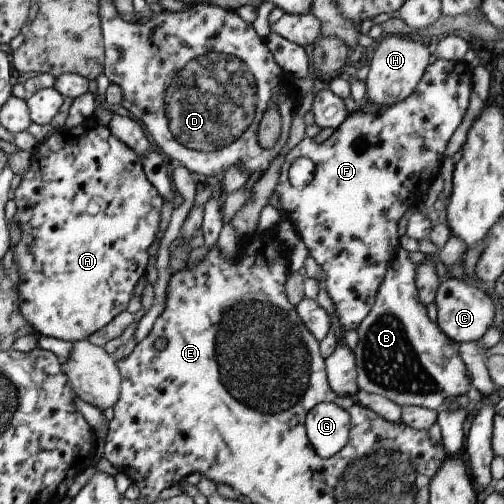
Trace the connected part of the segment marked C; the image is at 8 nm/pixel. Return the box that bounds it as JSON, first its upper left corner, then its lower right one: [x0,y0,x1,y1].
[434,279,495,344]

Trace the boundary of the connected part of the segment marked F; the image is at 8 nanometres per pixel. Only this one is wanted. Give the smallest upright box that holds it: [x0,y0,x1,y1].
[274,59,472,341]

